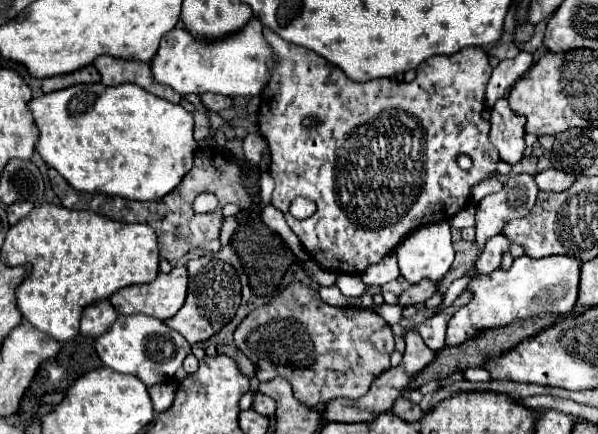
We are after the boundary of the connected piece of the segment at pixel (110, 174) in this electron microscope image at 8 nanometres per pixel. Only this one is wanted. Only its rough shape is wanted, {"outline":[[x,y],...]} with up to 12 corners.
{"outline":[[134,83],[28,103],[74,189],[154,201],[192,167],[194,117]]}

